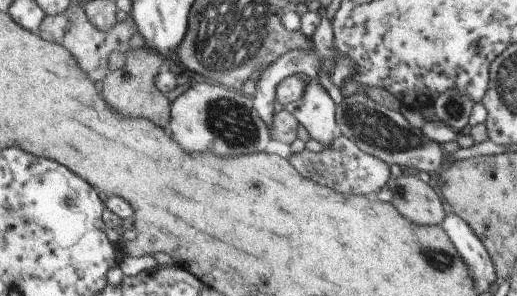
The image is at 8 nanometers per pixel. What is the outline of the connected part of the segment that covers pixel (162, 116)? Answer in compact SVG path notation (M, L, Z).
M143 46L137 49L131 49L127 54L127 61L123 69L110 71L105 80L101 81L100 88L105 97L105 101L119 111L123 117L131 119L149 119L157 123L159 127L168 128L171 119L172 102L167 99L163 91L156 84L159 77L159 69L167 63L165 57L159 53L151 51L149 47Z

